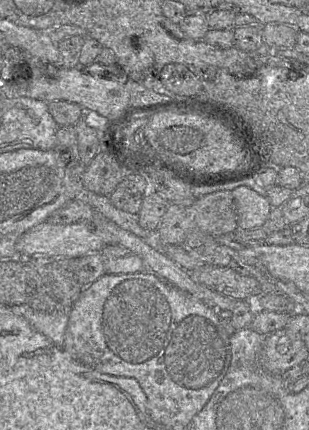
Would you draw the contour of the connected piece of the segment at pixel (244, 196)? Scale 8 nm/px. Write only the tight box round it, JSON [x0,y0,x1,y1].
[232,186,272,229]

